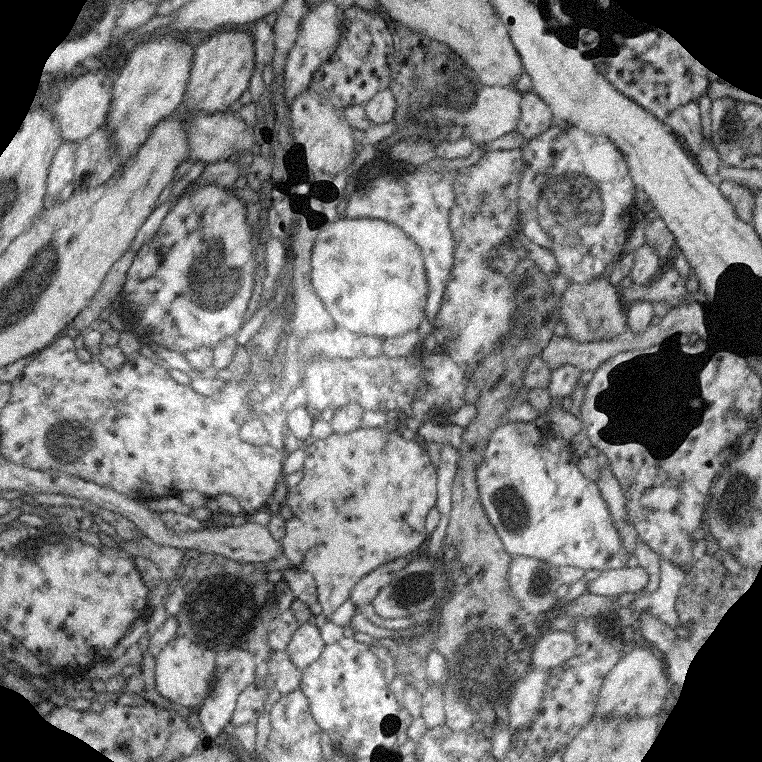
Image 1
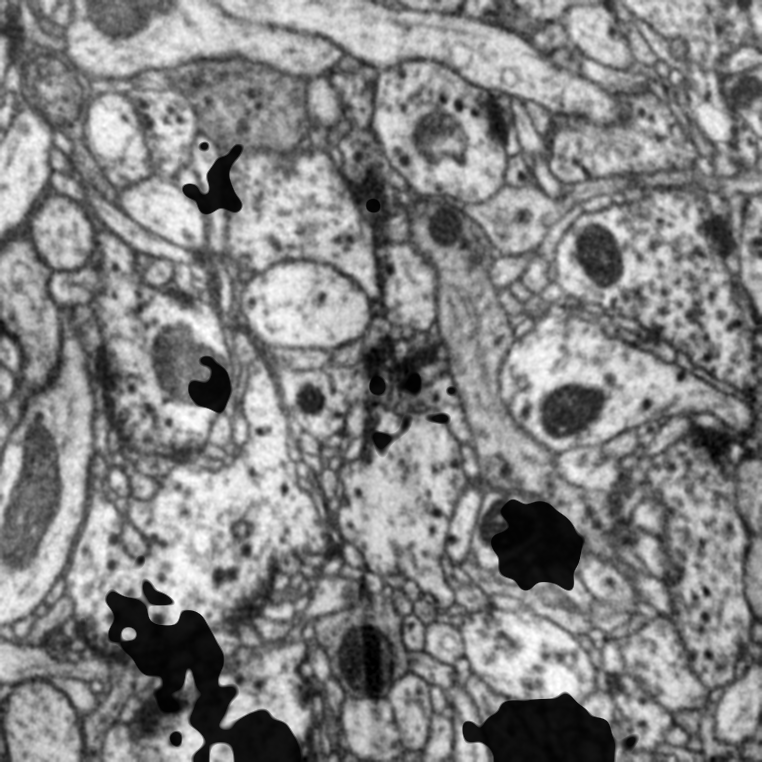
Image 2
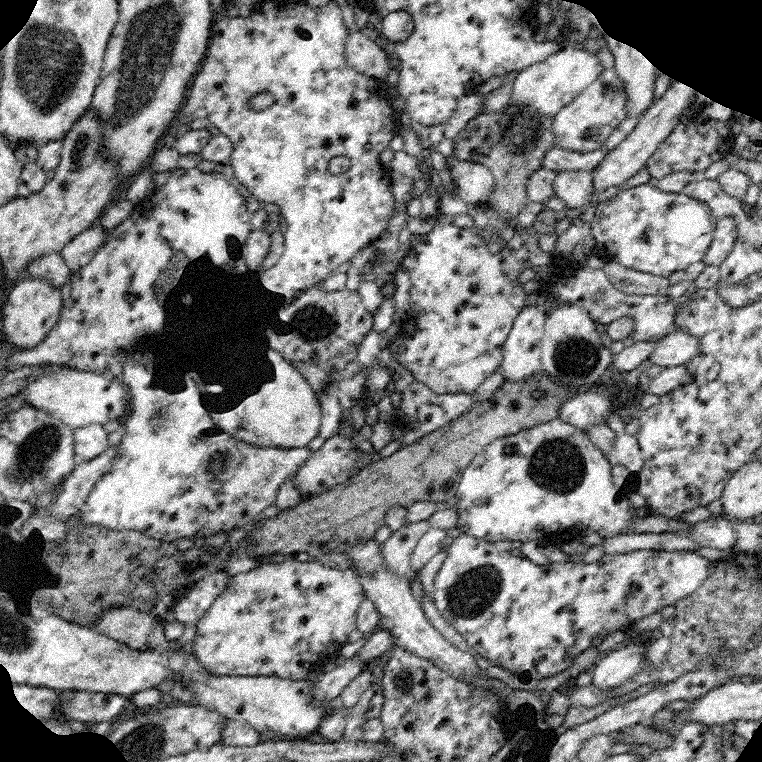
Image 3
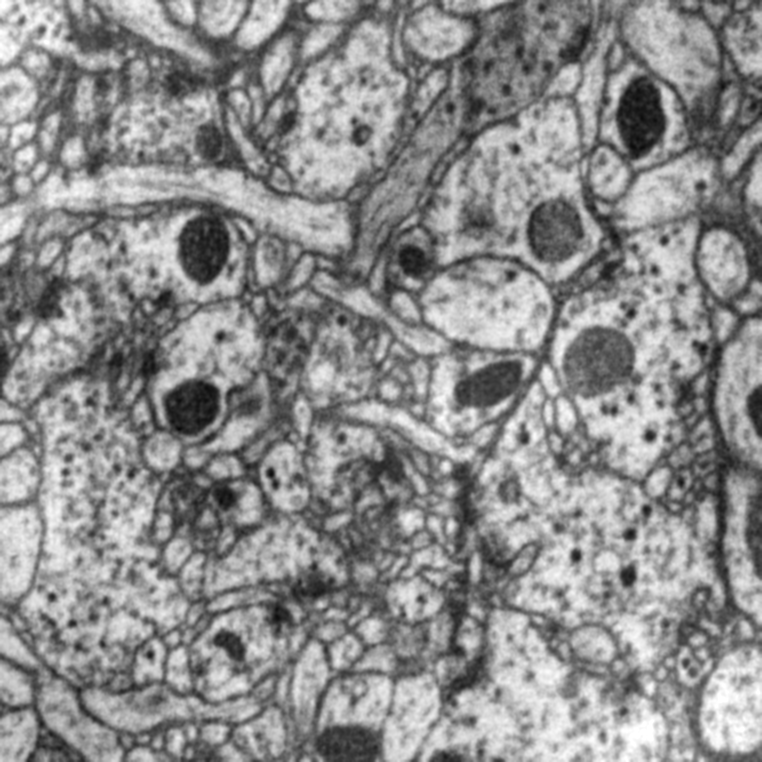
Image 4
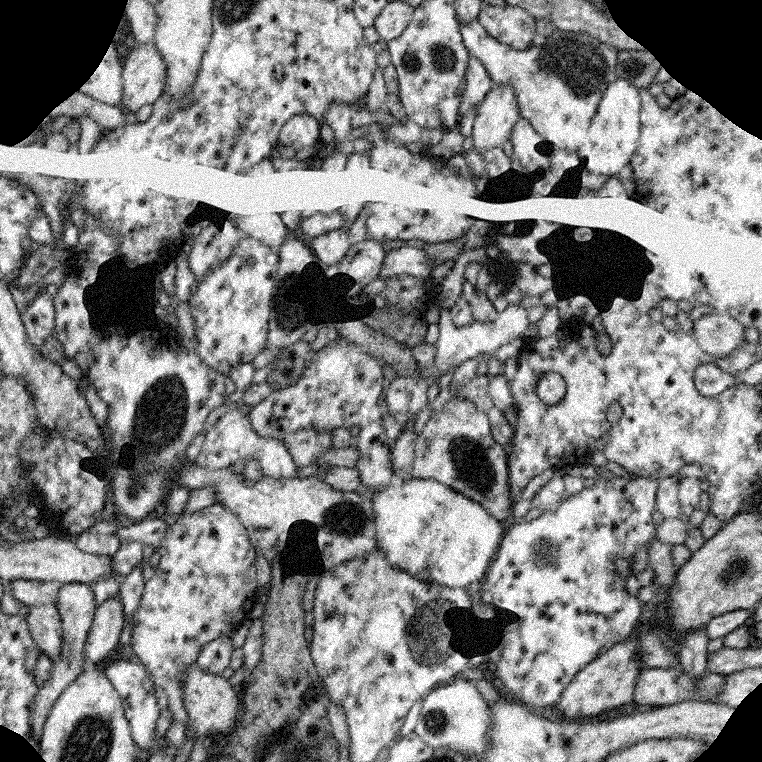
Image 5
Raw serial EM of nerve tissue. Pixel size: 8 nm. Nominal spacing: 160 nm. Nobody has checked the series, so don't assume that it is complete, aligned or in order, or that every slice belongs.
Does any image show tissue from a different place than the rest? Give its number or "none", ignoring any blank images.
none

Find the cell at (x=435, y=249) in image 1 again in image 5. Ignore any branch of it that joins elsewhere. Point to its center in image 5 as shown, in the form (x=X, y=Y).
(x=382, y=637)

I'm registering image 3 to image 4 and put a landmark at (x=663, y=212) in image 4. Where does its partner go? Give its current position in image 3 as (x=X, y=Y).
(x=52, y=369)

